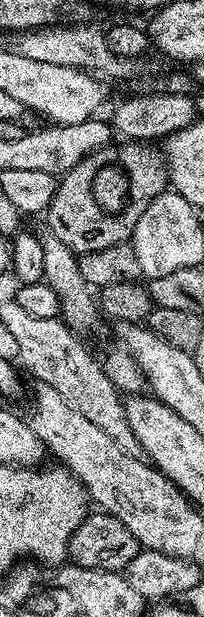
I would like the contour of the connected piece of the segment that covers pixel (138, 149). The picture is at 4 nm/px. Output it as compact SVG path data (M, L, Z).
M136 141L108 145L93 152L76 164L56 186L52 203L45 213L45 220L63 244L78 255L103 250L104 247L124 244L132 238L135 223L151 201L163 193L168 186L168 166L164 154L153 145Z

